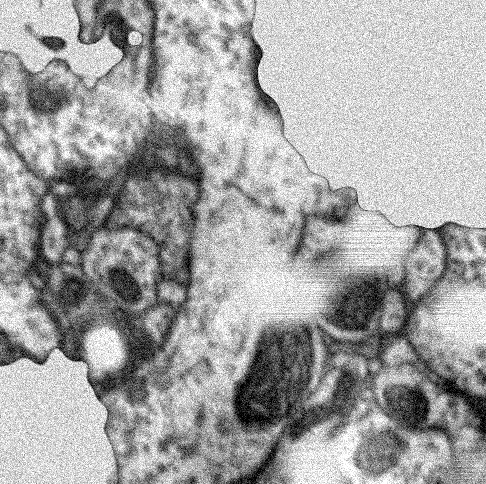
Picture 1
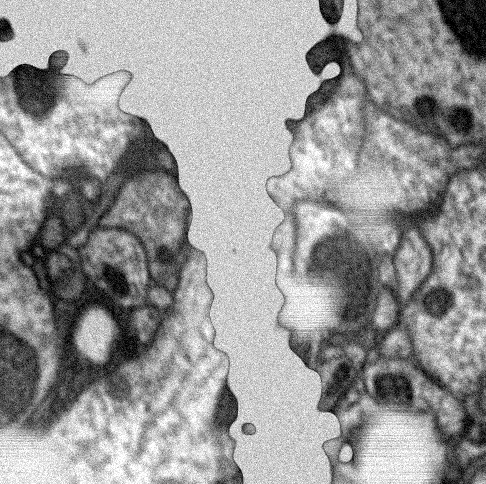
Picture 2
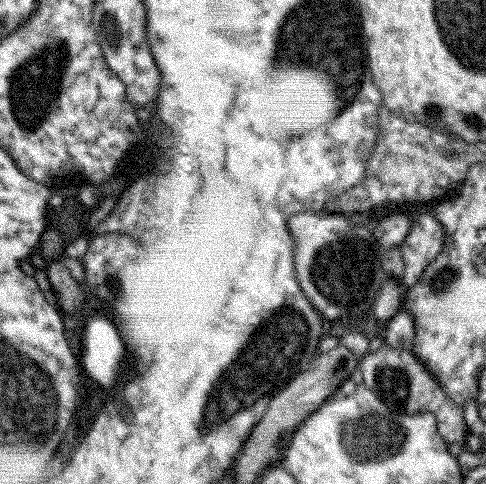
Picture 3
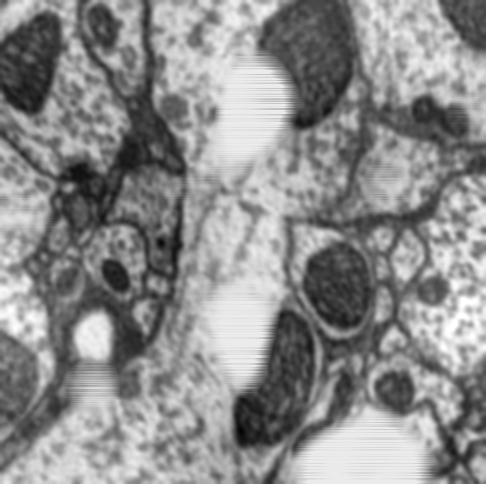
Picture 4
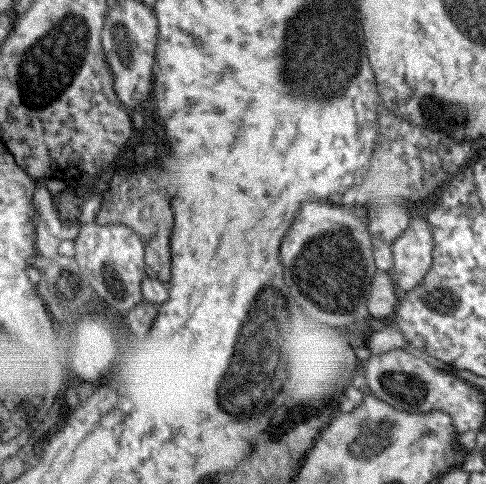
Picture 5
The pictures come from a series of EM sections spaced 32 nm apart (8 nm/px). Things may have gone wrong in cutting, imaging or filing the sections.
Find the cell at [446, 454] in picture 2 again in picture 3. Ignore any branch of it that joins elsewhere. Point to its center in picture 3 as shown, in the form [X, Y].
[378, 462]

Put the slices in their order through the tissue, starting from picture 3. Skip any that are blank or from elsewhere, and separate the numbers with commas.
3, 2, 4, 1, 5

